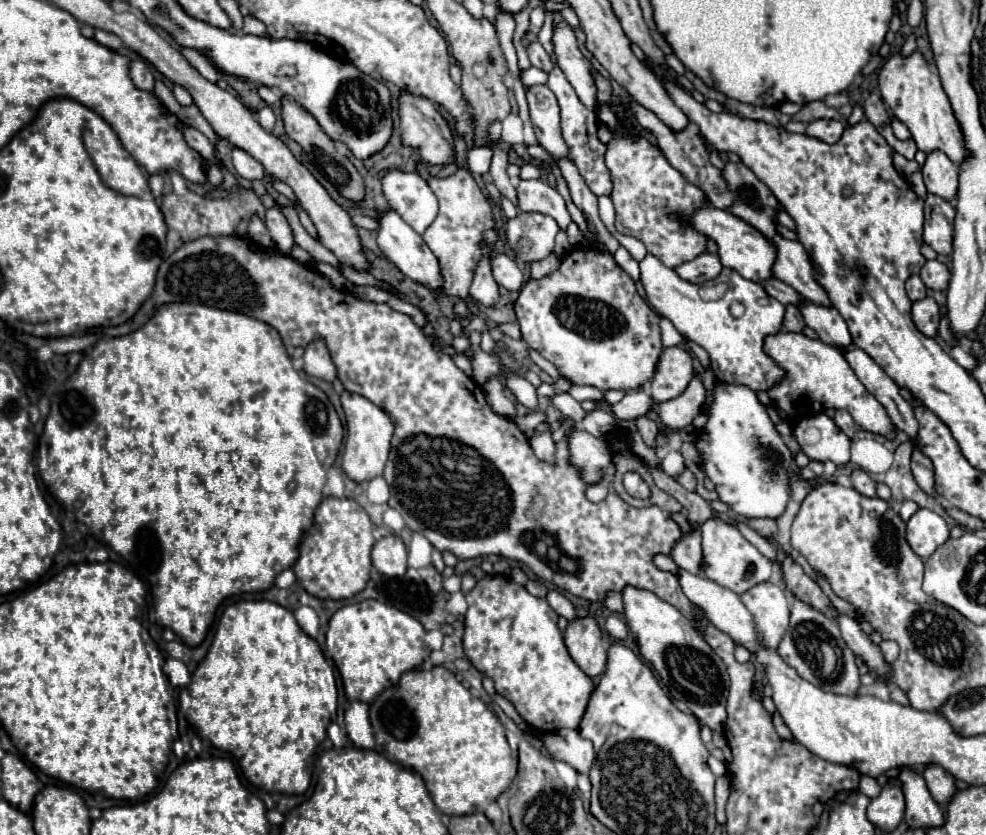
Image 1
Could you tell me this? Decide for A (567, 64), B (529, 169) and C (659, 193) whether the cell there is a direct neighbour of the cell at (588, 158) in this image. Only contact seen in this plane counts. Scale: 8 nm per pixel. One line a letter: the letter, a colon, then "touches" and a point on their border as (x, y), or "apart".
A: touches (574, 88)
B: apart
C: touches (607, 170)

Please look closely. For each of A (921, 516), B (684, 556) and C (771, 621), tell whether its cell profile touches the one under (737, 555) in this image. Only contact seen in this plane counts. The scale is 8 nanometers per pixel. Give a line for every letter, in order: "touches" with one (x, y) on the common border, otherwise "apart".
A: apart
B: touches (701, 548)
C: touches (755, 585)

